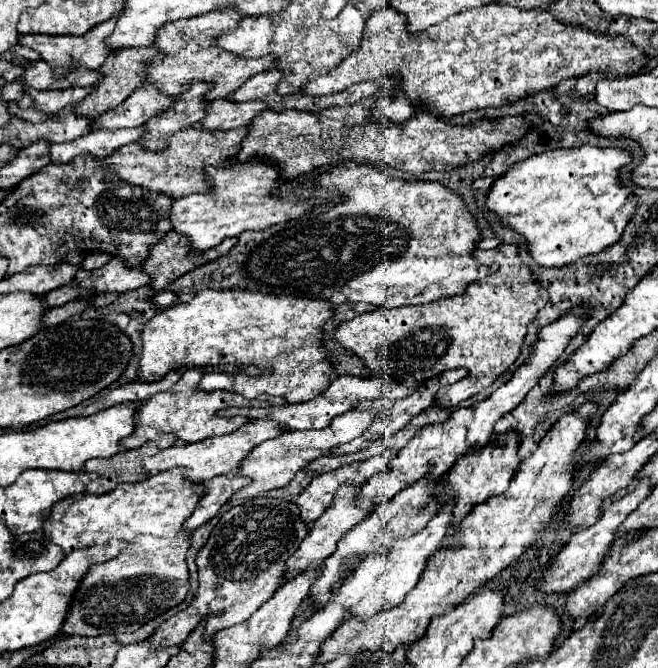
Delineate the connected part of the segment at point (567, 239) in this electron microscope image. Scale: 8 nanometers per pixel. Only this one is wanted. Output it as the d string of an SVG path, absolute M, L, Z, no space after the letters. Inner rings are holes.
M580 146L536 154L494 182L486 206L526 238L530 256L540 266L566 266L622 238L638 206L638 198L620 180L620 170L630 162L630 152L622 148Z

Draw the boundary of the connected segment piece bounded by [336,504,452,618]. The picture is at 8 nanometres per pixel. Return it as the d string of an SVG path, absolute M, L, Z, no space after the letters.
M446 504L438 510L438 514L426 524L424 530L410 538L394 540L394 548L388 556L372 556L364 558L350 580L342 584L342 588L336 594L336 602L342 602L344 606L350 606L350 618L372 618L374 614L382 610L392 610L406 598L406 594L416 586L422 570L426 568L426 562L434 550L440 548L442 540L448 532L448 522L452 518L452 506Z

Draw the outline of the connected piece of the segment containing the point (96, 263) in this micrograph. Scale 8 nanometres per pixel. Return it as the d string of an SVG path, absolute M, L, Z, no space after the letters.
M91 252L85 257L81 267L85 270L95 270L101 268L109 262L111 256L103 252Z

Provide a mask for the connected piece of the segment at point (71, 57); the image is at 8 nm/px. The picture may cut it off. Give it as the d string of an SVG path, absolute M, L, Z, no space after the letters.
M118 16L94 26L94 30L90 30L90 34L84 34L82 38L74 38L74 36L72 38L66 38L66 36L46 38L46 34L44 36L28 34L28 36L20 36L20 44L36 50L50 66L54 66L56 74L66 74L70 68L74 68L74 64L86 66L90 70L98 70L98 66L102 66L102 62L106 60L106 54L114 54L114 50L110 50L110 46L106 46L106 38L112 34L116 20L118 20Z

